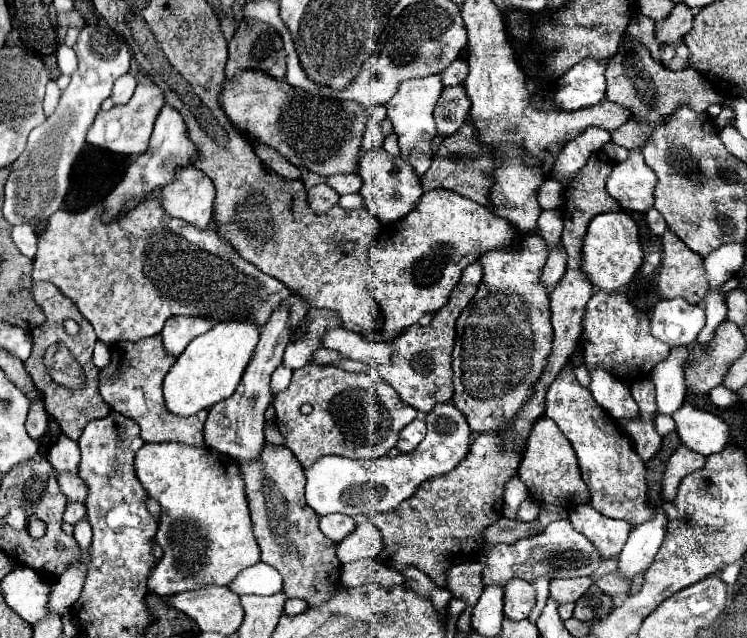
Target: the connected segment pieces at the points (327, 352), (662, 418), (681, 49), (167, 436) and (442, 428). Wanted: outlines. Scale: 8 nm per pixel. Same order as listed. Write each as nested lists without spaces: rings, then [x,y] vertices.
[[[324,347],[316,349],[312,355],[312,363],[318,363],[318,365],[334,365],[336,361],[342,361],[342,359],[344,357],[340,353],[336,353],[332,349],[324,349]]]
[[[658,414],[654,420],[656,431],[658,431],[662,437],[675,431],[676,425],[671,416]]]
[[[680,43],[680,45],[676,47],[676,55],[674,55],[674,59],[666,61],[664,65],[666,65],[668,69],[672,69],[672,71],[688,69],[688,67],[690,67],[690,51],[688,51],[688,47],[686,47],[684,43]]]
[[[160,335],[146,337],[136,343],[120,343],[118,349],[110,349],[112,363],[100,371],[100,393],[104,401],[124,417],[130,417],[138,421],[142,429],[142,439],[146,443],[184,443],[194,447],[204,447],[204,421],[208,417],[208,411],[202,411],[194,417],[182,419],[172,413],[168,413],[162,397],[162,381],[166,377],[166,371],[174,365],[174,357],[168,357],[168,353],[162,347]]]
[[[452,403],[436,405],[428,417],[428,433],[416,451],[398,457],[382,459],[342,459],[336,455],[320,457],[314,467],[304,469],[306,475],[306,503],[318,515],[344,513],[356,517],[358,513],[374,515],[396,509],[402,501],[414,495],[418,485],[430,477],[452,471],[470,451],[472,431],[466,417]]]

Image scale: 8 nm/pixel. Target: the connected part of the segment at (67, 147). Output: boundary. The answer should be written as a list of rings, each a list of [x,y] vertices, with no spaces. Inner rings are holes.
[[[86,25],[78,35],[74,51],[80,67],[72,75],[70,87],[62,93],[56,111],[46,119],[46,123],[30,133],[24,153],[12,163],[4,187],[4,217],[10,225],[36,225],[62,207],[64,195],[70,187],[72,165],[86,145],[88,125],[100,111],[102,101],[110,97],[112,83],[130,69],[130,47],[126,47],[126,39],[108,25]],[[50,193],[54,193],[54,197],[50,197]]]

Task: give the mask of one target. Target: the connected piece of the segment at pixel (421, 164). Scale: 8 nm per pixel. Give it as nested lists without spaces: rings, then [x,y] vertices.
[[[414,153],[414,155],[410,157],[410,165],[414,167],[414,171],[416,171],[416,175],[418,175],[418,177],[422,177],[422,175],[426,173],[426,169],[430,167],[430,161],[432,161],[432,157],[418,155],[418,153]]]

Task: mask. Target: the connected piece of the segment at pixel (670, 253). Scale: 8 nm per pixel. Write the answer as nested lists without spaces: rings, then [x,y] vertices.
[[[674,231],[662,235],[662,263],[656,275],[658,293],[664,299],[684,297],[688,303],[700,303],[708,291],[708,279],[702,269],[702,257],[690,251]]]

